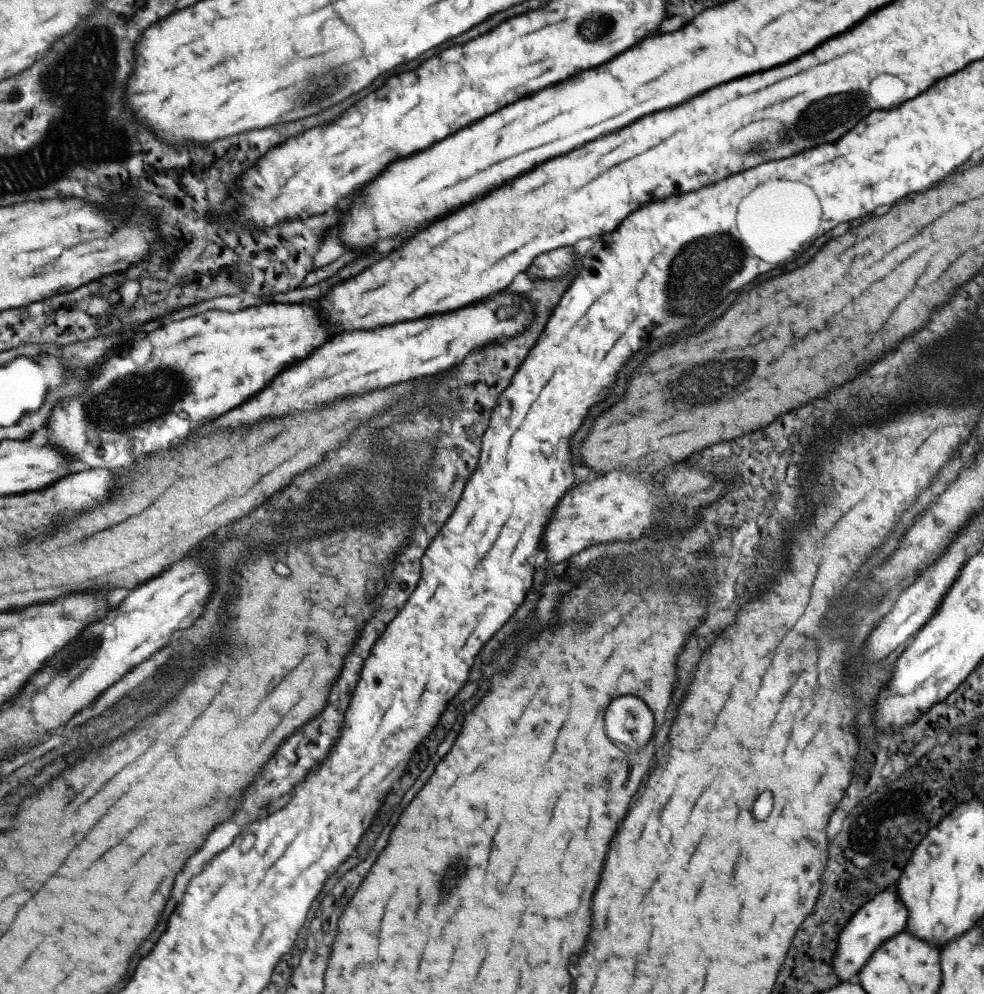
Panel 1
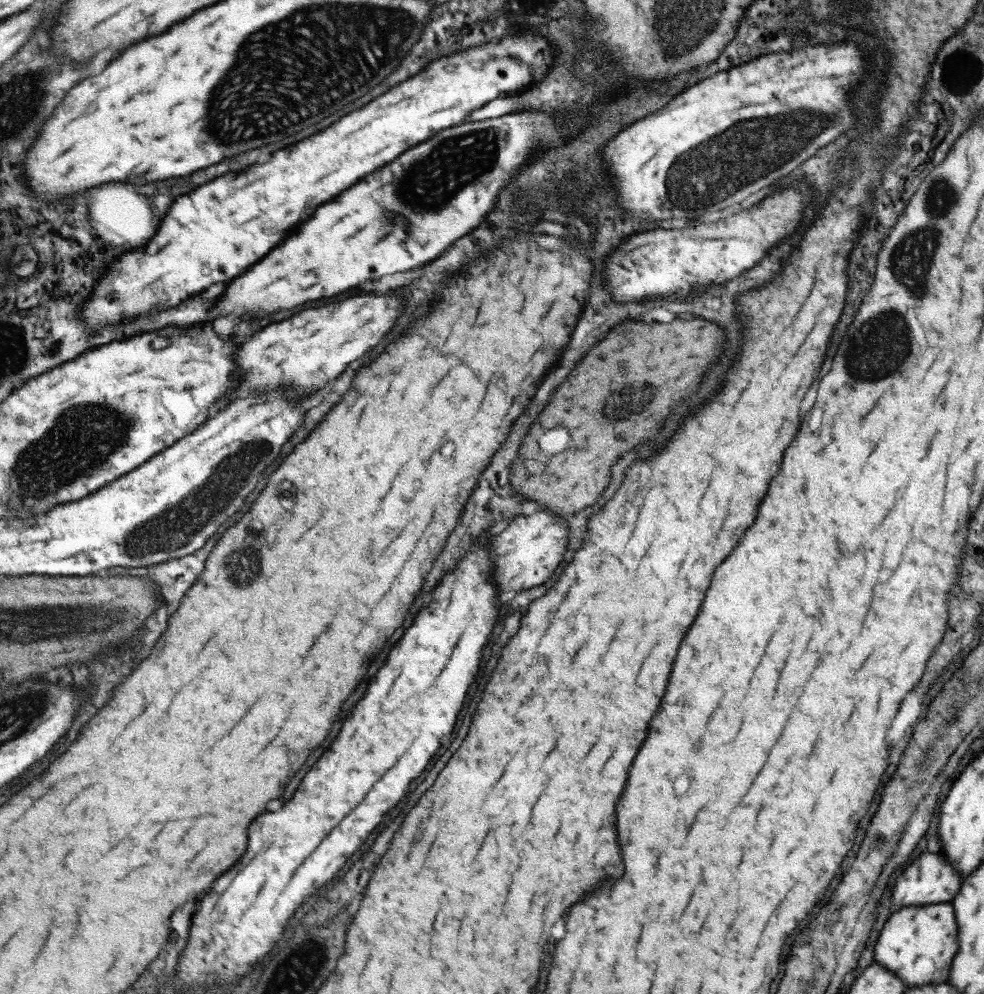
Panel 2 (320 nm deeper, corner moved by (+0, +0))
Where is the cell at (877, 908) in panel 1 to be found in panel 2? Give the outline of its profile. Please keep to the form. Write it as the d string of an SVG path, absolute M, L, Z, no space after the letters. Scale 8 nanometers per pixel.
M923 851L919 858L915 859L906 869L898 873L897 882L891 886L891 902L893 906L908 907L911 905L928 905L933 903L951 902L952 898L957 894L962 878L956 871L956 868L947 862L946 856L937 852Z

